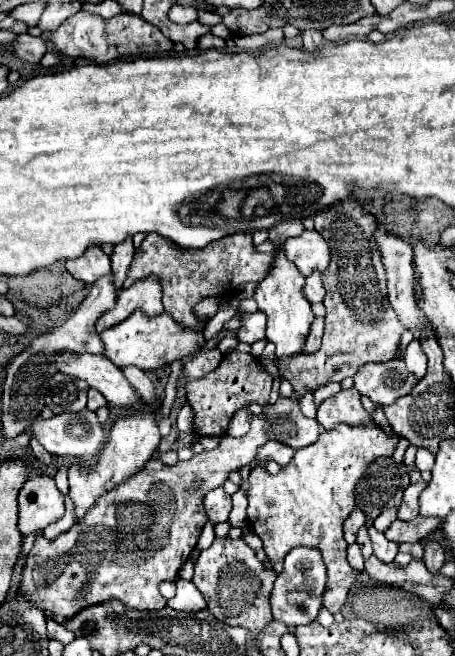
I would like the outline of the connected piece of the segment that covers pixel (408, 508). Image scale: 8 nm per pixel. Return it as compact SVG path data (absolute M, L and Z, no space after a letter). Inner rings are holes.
M421 480L419 484L411 484L407 490L405 490L405 494L403 494L403 502L401 502L401 506L399 506L399 510L397 510L397 518L399 520L413 520L413 518L417 518L419 516L419 494L425 490L425 482Z

